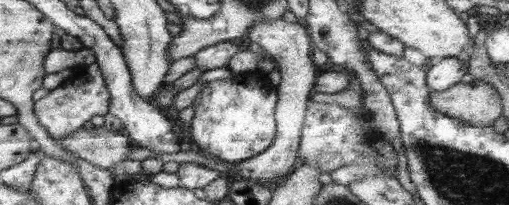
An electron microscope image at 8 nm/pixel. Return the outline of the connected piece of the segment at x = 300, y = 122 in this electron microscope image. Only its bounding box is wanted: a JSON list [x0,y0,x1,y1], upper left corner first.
[232,18,321,187]

